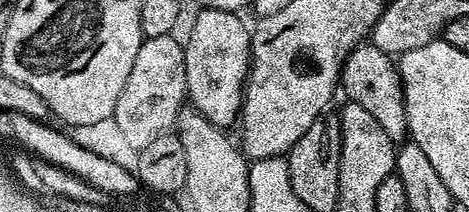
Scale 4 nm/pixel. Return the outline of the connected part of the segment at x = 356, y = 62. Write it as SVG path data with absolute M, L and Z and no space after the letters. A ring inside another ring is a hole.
M372 41L359 43L344 61L340 91L341 94L346 94L345 98L349 102L368 109L368 113L372 113L372 117L376 117L376 121L380 121L384 133L388 133L388 137L395 145L407 142L406 103L402 99L402 79L398 76L398 64L391 56L384 54L380 49L376 49L376 45Z

